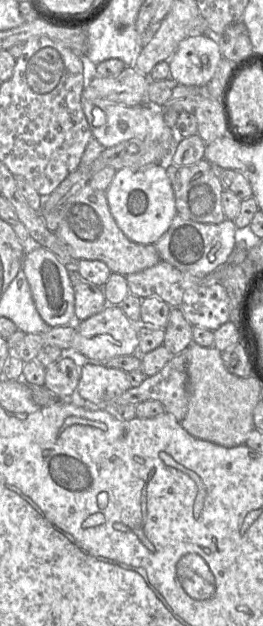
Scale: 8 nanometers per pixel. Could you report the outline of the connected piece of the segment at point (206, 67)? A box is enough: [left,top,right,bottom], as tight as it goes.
[168,36,222,88]

